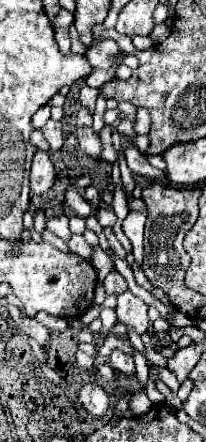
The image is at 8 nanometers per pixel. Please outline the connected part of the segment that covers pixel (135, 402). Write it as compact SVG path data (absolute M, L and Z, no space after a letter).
M135 392L133 398L131 398L131 402L129 402L129 410L131 410L135 416L143 416L151 406L153 406L153 404L151 404L151 400L147 398L145 392Z

